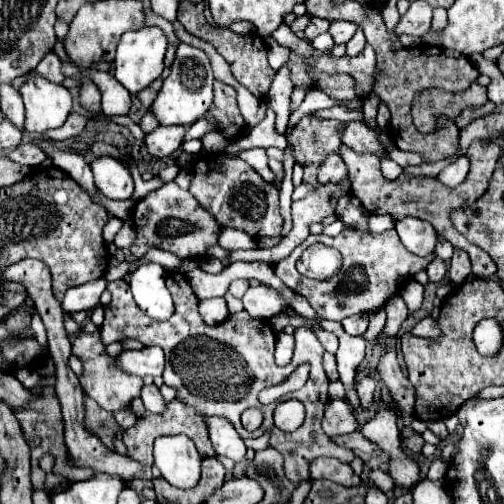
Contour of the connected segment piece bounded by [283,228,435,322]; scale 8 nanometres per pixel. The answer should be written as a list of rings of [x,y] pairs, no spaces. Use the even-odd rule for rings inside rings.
[[[343,228],[343,232],[335,238],[325,236],[325,234],[321,234],[321,236],[311,234],[289,256],[293,256],[297,262],[299,256],[303,254],[303,250],[315,242],[321,242],[321,244],[341,250],[343,266],[341,266],[339,274],[335,274],[331,280],[319,282],[319,280],[309,280],[297,272],[297,284],[289,284],[289,282],[283,282],[283,284],[289,286],[293,292],[305,296],[319,318],[335,320],[335,322],[341,322],[343,318],[353,316],[353,314],[367,314],[367,312],[375,312],[375,310],[383,308],[387,304],[387,300],[393,294],[397,294],[401,290],[401,286],[415,272],[427,268],[427,264],[435,258],[435,256],[419,258],[413,252],[409,252],[401,244],[395,230],[385,230],[383,234],[363,234],[363,232],[351,230],[351,228]]]

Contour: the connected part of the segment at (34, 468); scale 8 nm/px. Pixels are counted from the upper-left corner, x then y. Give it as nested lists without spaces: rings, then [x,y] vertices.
[[[45,388],[45,392],[41,396],[37,396],[29,408],[25,410],[17,410],[15,412],[23,434],[31,446],[31,482],[33,488],[43,488],[43,480],[45,480],[45,472],[39,466],[39,458],[43,454],[53,454],[55,464],[53,464],[53,472],[55,474],[63,474],[67,476],[71,482],[79,482],[79,480],[89,480],[93,476],[93,470],[85,470],[85,468],[73,468],[69,464],[69,456],[67,456],[67,448],[65,448],[65,440],[63,440],[63,418],[61,418],[61,408],[59,408],[59,400],[55,396],[53,388]]]

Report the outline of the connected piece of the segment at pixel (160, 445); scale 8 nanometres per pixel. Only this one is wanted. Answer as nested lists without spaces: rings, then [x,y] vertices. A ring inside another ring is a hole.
[[[161,436],[155,440],[155,466],[177,488],[195,488],[201,476],[201,456],[187,436]]]

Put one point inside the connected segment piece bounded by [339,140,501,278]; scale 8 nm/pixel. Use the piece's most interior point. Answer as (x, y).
(424, 198)

